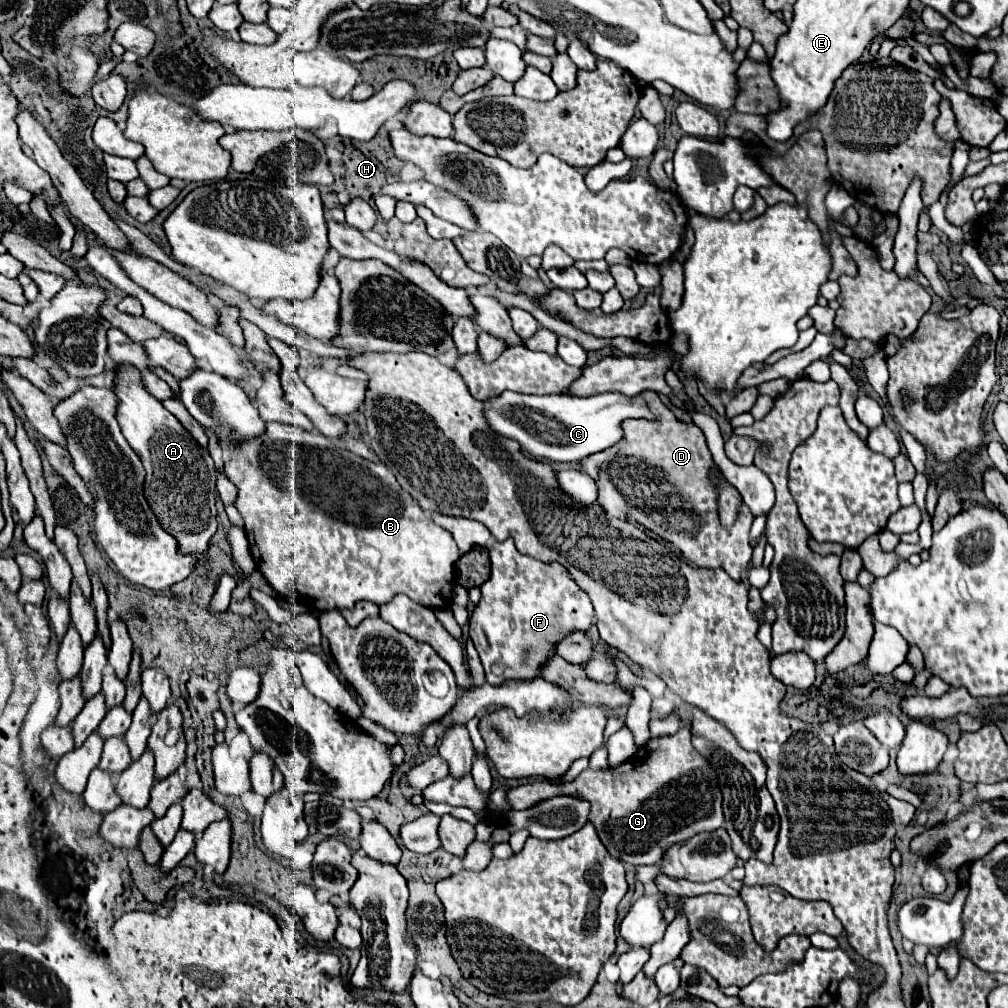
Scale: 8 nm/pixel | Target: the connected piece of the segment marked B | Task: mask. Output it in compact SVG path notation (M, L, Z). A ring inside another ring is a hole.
M266 423L262 437L228 453L230 461L224 469L238 487L236 509L246 521L252 559L282 599L318 611L354 609L358 601L382 605L398 593L430 609L444 609L452 603L454 563L462 553L458 553L452 535L420 509L386 465L362 459L320 433L308 433L286 423Z

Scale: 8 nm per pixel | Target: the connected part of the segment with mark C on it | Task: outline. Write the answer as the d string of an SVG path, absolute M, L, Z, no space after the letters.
M506 391L500 397L494 397L486 403L486 419L490 427L514 441L520 443L522 449L526 449L536 459L546 461L566 461L566 463L578 463L588 455L594 455L602 449L608 449L610 445L618 443L622 439L622 421L626 419L656 419L656 415L648 409L646 401L638 397L628 397L618 391L600 393L592 397L576 397L576 395L522 395L514 391Z

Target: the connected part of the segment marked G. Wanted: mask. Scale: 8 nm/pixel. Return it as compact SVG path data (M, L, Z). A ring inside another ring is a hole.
M682 725L676 735L670 737L658 737L650 739L644 747L636 751L634 757L630 757L626 763L618 767L608 769L584 769L574 781L564 785L552 785L546 781L534 781L520 787L514 787L508 791L508 801L512 809L524 811L532 805L538 805L538 801L546 801L556 795L570 795L578 797L590 803L590 823L596 827L596 833L604 847L610 851L612 857L626 861L634 867L638 865L656 865L662 859L662 853L672 847L674 843L680 843L684 839L690 839L692 835L704 833L704 831L716 831L724 823L722 813L722 793L718 785L718 775L710 767L710 763L704 761L704 757L692 747L690 741L690 725Z

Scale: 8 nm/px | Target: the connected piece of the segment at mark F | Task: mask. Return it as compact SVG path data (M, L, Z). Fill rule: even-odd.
M512 539L496 543L490 549L490 561L490 579L480 587L482 599L470 617L470 639L490 685L530 681L530 677L540 677L546 653L556 653L554 645L566 637L566 633L586 631L592 625L594 609L588 595L582 593L562 565L548 565L522 555ZM506 635L522 645L506 645Z

